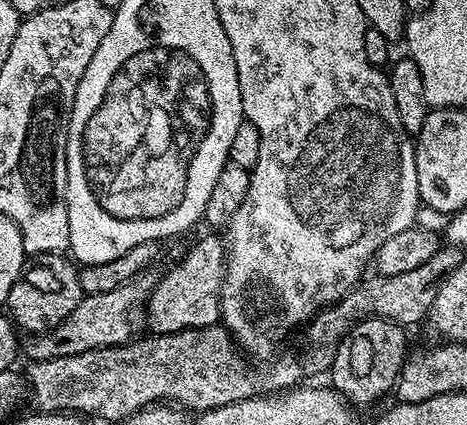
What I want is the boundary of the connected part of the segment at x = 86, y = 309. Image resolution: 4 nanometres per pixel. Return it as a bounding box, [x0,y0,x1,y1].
[29,275,155,361]

